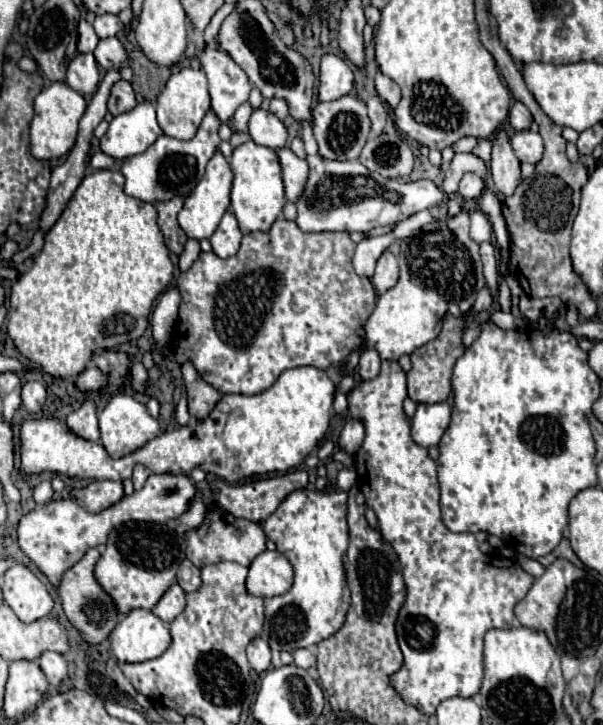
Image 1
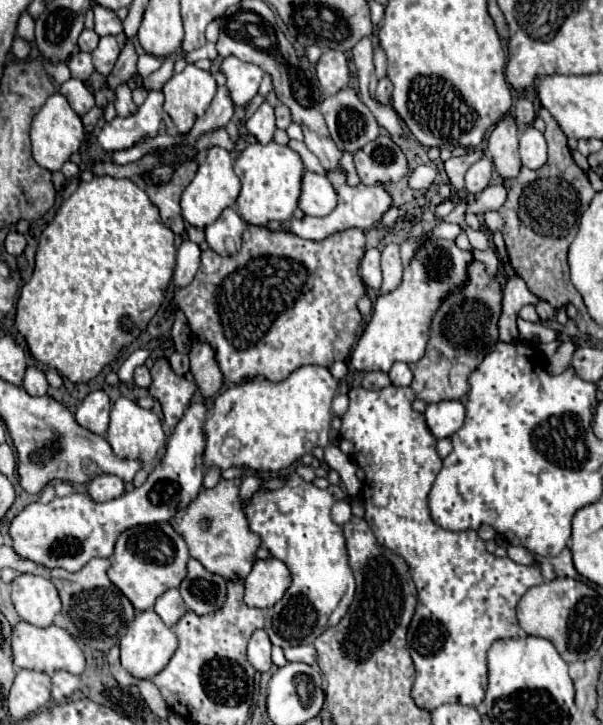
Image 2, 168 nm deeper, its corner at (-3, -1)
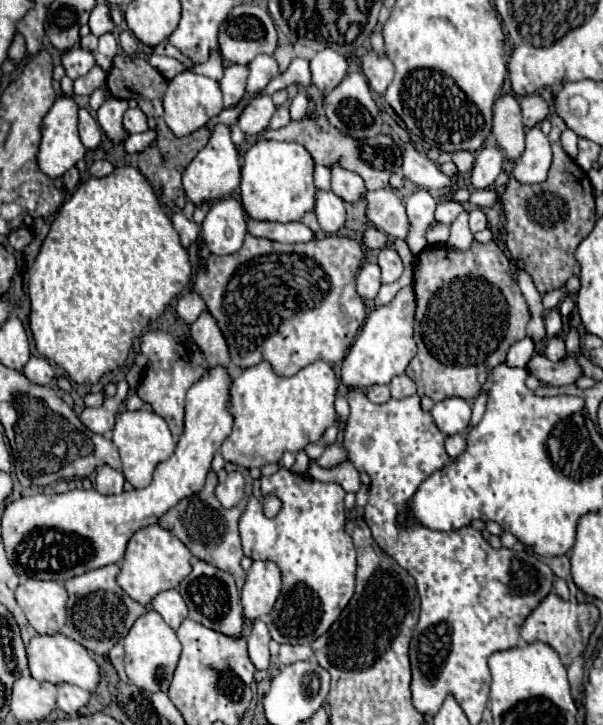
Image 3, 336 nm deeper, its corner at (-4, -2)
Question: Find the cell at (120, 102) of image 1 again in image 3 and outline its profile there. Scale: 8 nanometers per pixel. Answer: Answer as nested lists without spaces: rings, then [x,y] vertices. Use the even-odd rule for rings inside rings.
[[[128,108],[128,110],[124,112],[124,128],[126,128],[130,134],[148,130],[146,114],[144,114],[140,108]]]

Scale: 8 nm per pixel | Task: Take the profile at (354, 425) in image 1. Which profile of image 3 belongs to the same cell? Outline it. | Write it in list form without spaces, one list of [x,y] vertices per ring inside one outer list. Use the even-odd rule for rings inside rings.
[[[344,460],[334,469],[324,469],[315,463],[310,463],[307,471],[313,479],[340,484],[346,492],[356,492],[360,488],[358,470],[350,460]]]

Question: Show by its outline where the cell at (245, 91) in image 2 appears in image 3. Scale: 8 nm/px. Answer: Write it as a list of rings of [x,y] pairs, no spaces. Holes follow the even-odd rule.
[[[256,56],[248,64],[248,80],[246,80],[246,94],[260,92],[274,76],[278,74],[278,64],[272,56]]]

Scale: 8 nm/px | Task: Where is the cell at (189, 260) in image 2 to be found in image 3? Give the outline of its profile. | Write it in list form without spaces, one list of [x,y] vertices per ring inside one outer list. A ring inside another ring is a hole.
[[[182,212],[172,214],[172,222],[174,222],[176,232],[180,234],[180,242],[182,242],[182,246],[184,246],[184,248],[190,248],[190,246],[196,242],[198,234],[200,234],[200,226],[198,226],[196,222],[186,220]]]

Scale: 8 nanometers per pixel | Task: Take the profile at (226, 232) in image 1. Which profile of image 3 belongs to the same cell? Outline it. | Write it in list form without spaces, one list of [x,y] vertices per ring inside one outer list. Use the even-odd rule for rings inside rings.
[[[224,198],[210,206],[202,222],[202,238],[212,254],[234,254],[246,234],[246,214],[236,198]]]

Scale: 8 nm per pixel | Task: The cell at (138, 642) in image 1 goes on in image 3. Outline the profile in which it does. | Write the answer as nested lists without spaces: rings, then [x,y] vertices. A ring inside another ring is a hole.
[[[148,610],[146,614],[142,614],[134,626],[130,628],[130,632],[124,638],[124,648],[126,648],[126,674],[130,678],[132,684],[136,684],[140,690],[144,692],[166,692],[176,668],[176,662],[180,658],[182,646],[180,640],[176,638],[176,632],[162,620],[162,616],[156,610]]]

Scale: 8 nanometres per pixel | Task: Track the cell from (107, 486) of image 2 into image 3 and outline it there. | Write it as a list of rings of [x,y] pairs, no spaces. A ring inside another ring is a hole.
[[[102,466],[96,472],[96,490],[102,492],[104,496],[110,494],[122,494],[122,486],[124,486],[124,474],[110,468],[110,466]]]

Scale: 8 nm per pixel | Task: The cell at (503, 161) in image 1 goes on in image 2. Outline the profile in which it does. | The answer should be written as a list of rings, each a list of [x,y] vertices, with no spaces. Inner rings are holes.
[[[505,115],[493,127],[487,139],[487,153],[493,159],[493,165],[503,179],[511,179],[521,169],[517,141],[519,141],[519,133],[517,133],[515,119],[511,115]]]

